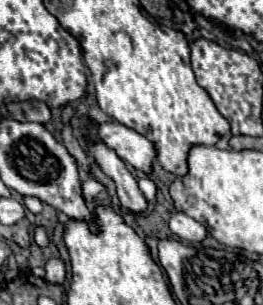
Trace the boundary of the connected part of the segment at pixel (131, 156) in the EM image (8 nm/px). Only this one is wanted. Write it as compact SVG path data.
M118 121L112 123L100 123L98 139L106 143L106 147L114 149L118 157L126 163L130 163L134 169L140 169L144 173L150 173L150 165L154 161L154 145L144 135L120 125Z

